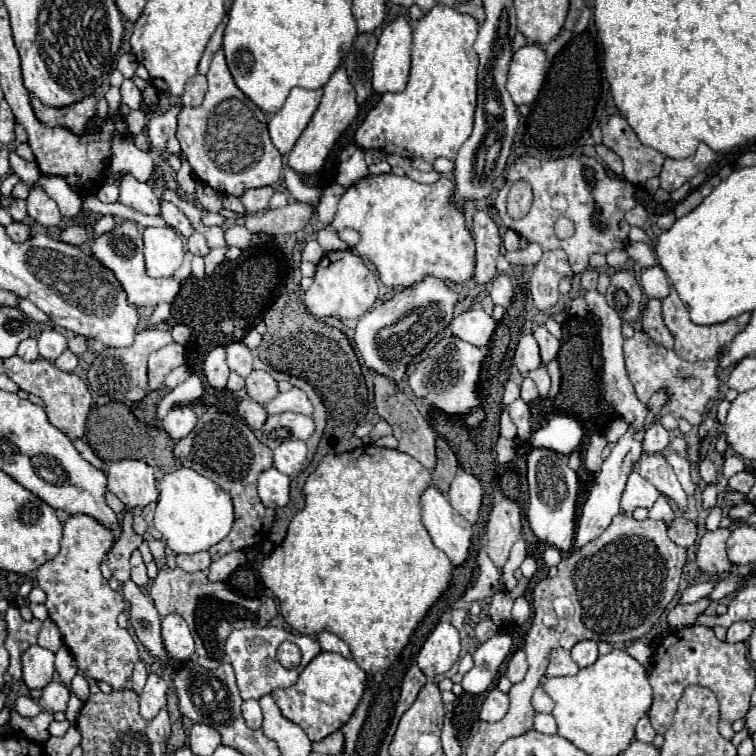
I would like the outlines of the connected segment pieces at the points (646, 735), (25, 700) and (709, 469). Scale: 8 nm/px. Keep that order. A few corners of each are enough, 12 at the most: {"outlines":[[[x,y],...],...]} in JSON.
{"outlines":[[[648,717],[638,721],[636,739],[652,743],[656,731],[652,729]],[[18,697],[16,711],[22,717],[36,717],[40,707],[32,697]],[[710,459],[700,463],[698,473],[708,485],[718,485],[718,473]]]}

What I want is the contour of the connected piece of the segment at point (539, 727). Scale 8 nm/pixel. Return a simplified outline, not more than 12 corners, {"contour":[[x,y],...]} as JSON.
{"contour":[[538,713],[534,729],[538,733],[554,735],[556,721],[552,715]]}

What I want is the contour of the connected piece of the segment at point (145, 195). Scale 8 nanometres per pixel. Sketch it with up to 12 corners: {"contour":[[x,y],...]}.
{"contour":[[130,173],[120,177],[118,203],[160,213],[160,197]]}

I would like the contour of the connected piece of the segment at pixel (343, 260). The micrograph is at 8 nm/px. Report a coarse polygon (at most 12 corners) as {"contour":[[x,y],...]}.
{"contour":[[350,249],[316,265],[304,305],[318,319],[358,319],[378,281]]}

